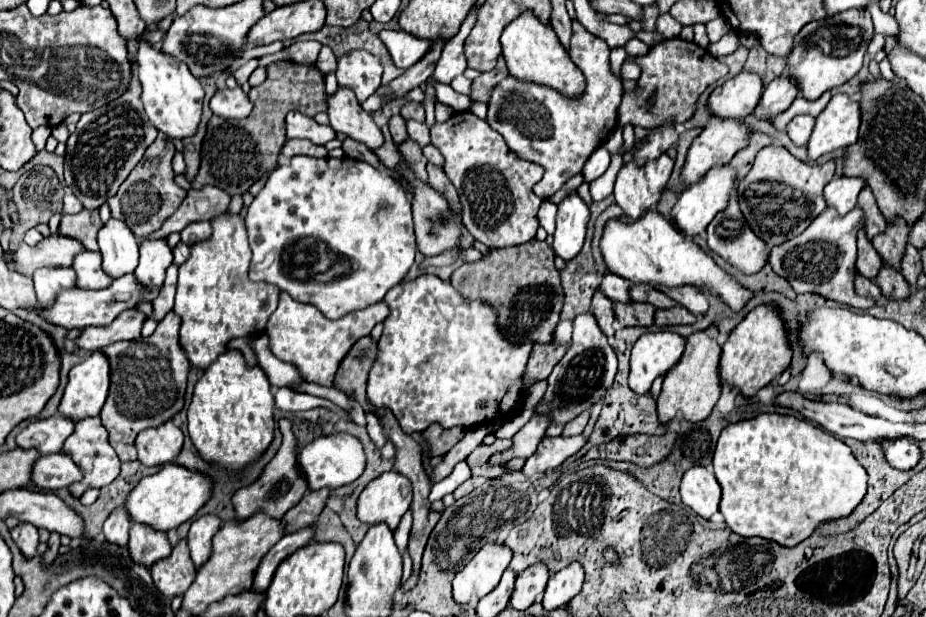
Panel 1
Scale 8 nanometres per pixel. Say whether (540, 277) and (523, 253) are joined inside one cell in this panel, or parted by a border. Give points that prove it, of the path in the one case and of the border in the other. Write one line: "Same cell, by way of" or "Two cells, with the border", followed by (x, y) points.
Same cell, by way of (539, 269)

